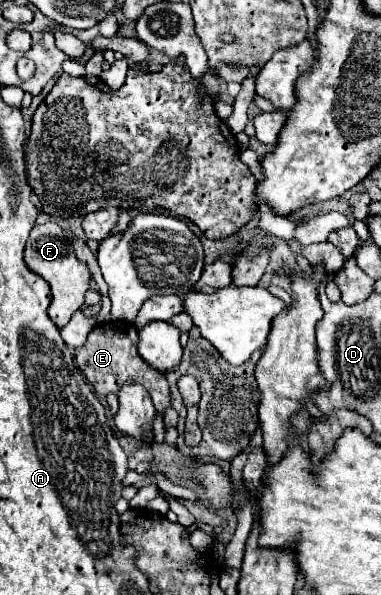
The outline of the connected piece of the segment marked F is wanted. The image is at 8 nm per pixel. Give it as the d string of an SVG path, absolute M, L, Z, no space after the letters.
M80 218L70 220L68 230L64 230L56 222L46 222L46 224L32 228L30 238L26 242L26 252L24 252L24 260L26 260L28 268L32 268L36 274L40 274L50 284L52 301L48 306L48 314L58 328L66 326L68 320L72 318L72 314L84 304L84 294L88 292L90 278L92 278L88 266L84 262L80 262L74 254L74 248L72 248L74 236L84 236Z

